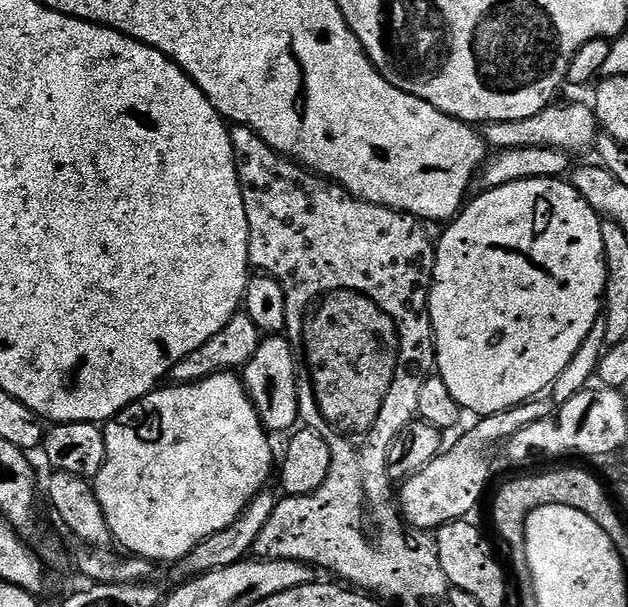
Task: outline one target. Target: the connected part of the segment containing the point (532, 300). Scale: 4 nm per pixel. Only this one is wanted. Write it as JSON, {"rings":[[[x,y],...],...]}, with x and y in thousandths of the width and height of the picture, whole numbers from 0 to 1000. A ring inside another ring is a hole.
{"rings":[[[873,292],[817,298],[811,305],[798,305],[783,315],[769,315],[756,329],[753,328],[710,369],[712,382],[696,394],[693,448],[686,451],[683,516],[686,517],[686,540],[693,550],[696,616],[709,628],[715,647],[721,647],[721,661],[728,661],[739,679],[750,682],[752,677],[756,687],[768,687],[830,669],[866,649],[887,628],[895,610],[906,601],[914,583],[925,575],[925,565],[932,562],[944,532],[962,511],[960,484],[967,468],[967,432],[963,430],[963,404],[957,390],[957,356],[933,334],[925,318],[919,318],[919,311],[909,306],[908,300],[895,293]]]}

